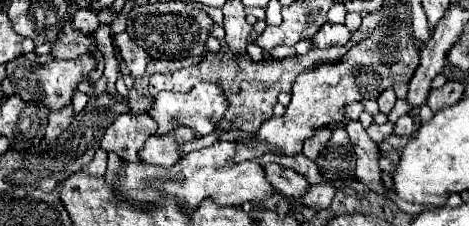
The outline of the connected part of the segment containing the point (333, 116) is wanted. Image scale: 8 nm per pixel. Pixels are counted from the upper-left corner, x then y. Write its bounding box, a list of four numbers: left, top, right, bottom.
[232,22,420,162]

